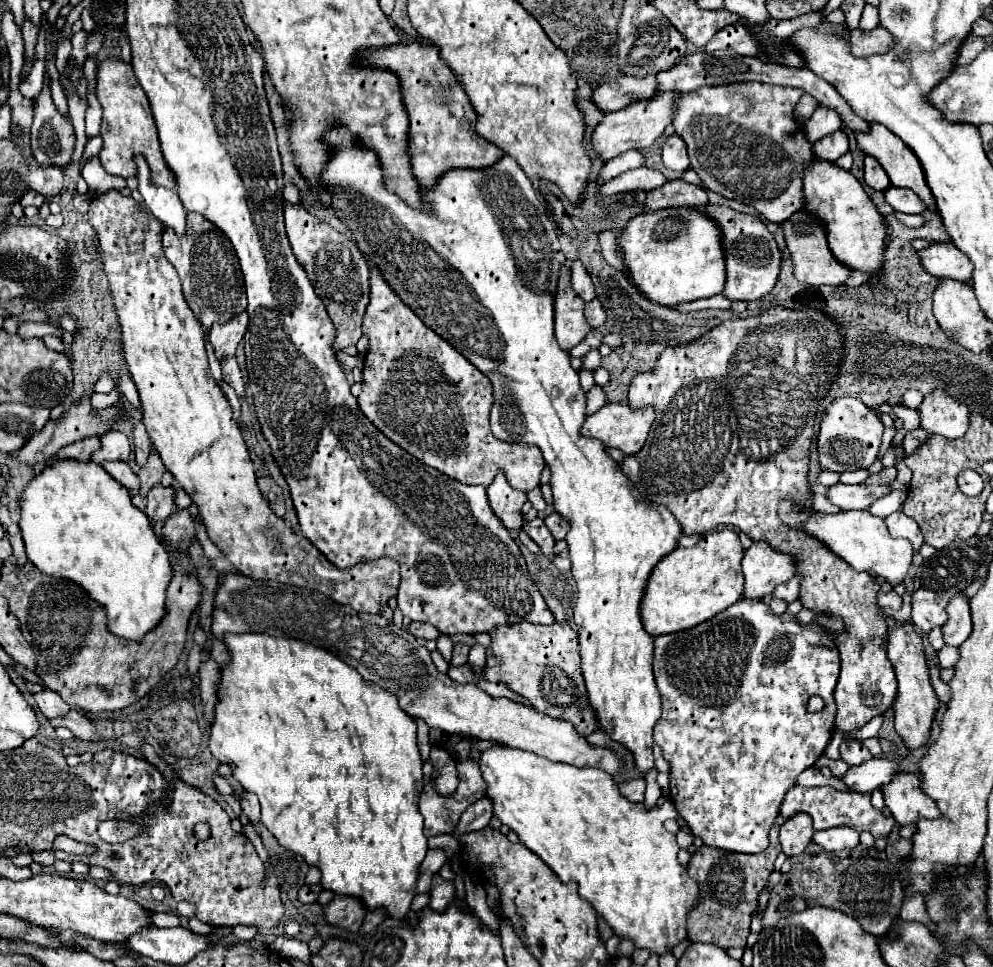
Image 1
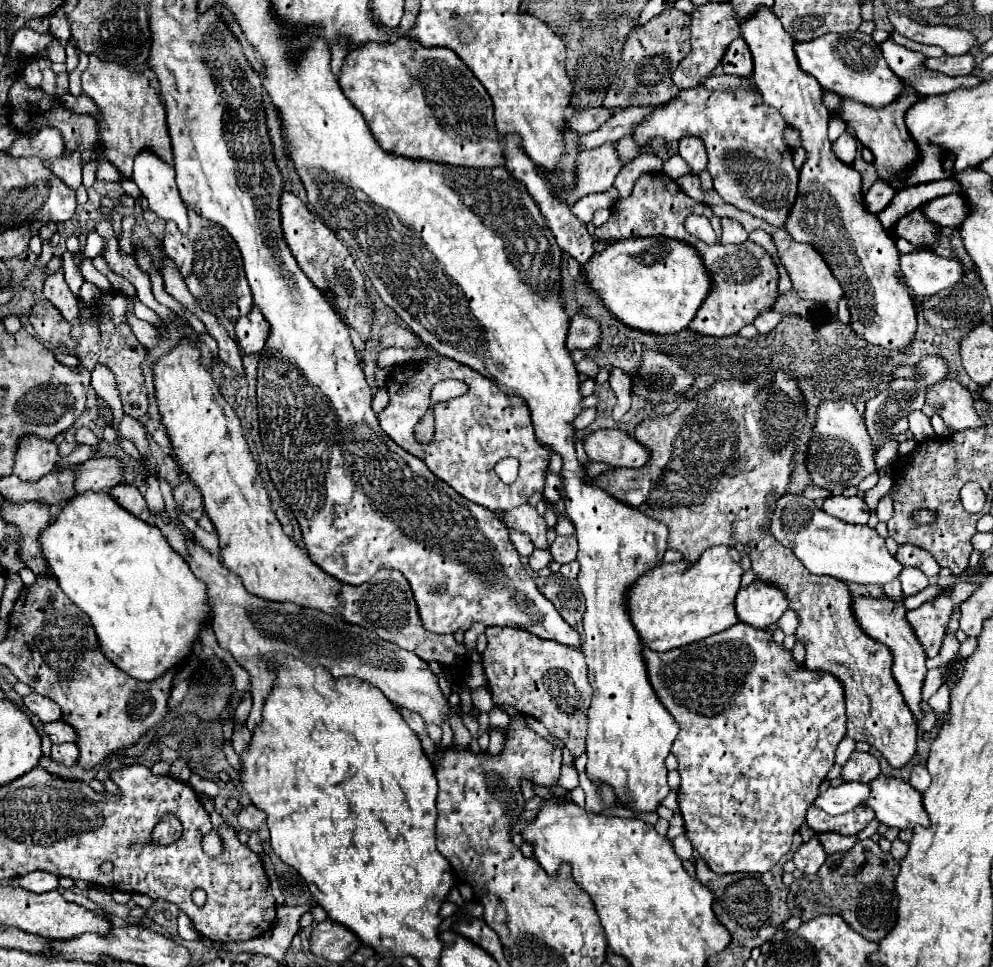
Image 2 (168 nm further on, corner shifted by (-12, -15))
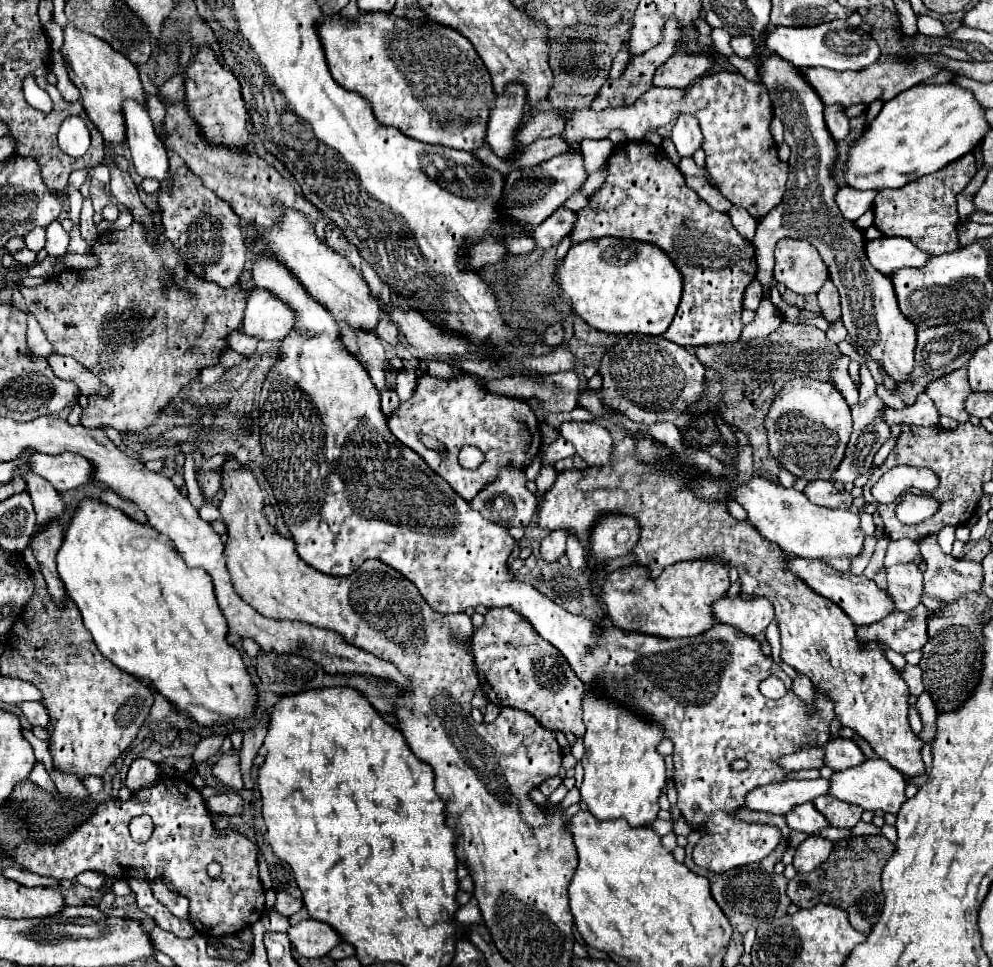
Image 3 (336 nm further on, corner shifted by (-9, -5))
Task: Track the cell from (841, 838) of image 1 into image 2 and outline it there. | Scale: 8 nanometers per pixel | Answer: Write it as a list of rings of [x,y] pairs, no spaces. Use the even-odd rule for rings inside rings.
[[[822,833],[822,835],[818,835],[818,839],[824,845],[828,855],[838,853],[838,851],[848,851],[860,841],[858,837],[844,837],[844,835],[836,835],[836,833]]]

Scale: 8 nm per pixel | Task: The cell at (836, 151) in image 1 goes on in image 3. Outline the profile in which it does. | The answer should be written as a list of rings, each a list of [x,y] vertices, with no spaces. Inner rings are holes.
[[[843,105],[825,107],[825,123],[827,123],[827,129],[835,141],[841,141],[849,135],[849,119],[845,115]]]

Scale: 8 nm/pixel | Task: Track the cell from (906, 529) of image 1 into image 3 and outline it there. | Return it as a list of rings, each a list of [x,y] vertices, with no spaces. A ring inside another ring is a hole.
[[[897,539],[889,541],[887,553],[885,553],[885,567],[891,567],[895,563],[913,563],[919,555],[919,545],[913,539]]]

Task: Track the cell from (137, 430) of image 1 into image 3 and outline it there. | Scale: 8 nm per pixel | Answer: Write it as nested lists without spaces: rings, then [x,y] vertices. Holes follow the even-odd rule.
[[[51,353],[47,355],[47,361],[59,379],[75,383],[83,395],[89,395],[93,389],[101,389],[101,385],[97,385],[97,377],[93,377],[93,373],[89,373],[89,369],[85,369],[73,357]]]

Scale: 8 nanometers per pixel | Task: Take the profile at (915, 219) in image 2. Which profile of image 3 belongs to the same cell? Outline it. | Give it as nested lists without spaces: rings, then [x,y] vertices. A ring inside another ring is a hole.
[[[965,153],[957,161],[951,161],[937,173],[929,173],[901,189],[885,189],[873,199],[871,211],[875,215],[875,227],[885,237],[905,237],[913,241],[927,255],[943,255],[959,249],[957,241],[957,203],[955,195],[967,187],[977,173],[975,157]]]

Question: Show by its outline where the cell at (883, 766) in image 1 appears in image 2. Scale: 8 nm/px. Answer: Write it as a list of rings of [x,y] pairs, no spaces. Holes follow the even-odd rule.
[[[842,783],[842,785],[830,787],[822,795],[818,795],[814,805],[824,809],[830,815],[842,815],[842,813],[848,813],[854,807],[866,803],[868,795],[870,795],[868,783]]]

